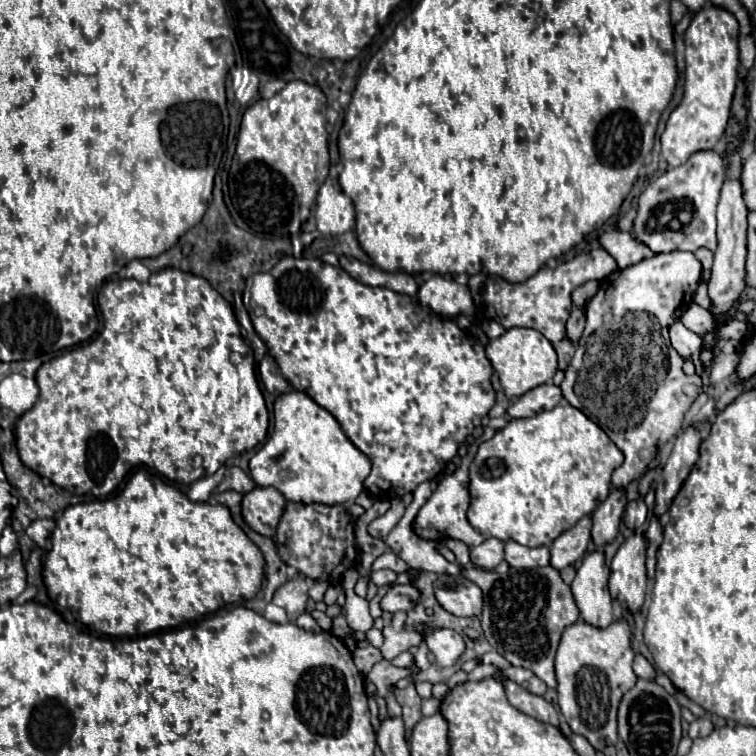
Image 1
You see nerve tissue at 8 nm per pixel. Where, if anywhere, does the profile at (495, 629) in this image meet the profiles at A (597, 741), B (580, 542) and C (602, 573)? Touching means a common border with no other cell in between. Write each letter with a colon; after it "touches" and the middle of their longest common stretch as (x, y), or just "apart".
A: touches (556, 652)
B: touches (554, 568)
C: touches (575, 601)

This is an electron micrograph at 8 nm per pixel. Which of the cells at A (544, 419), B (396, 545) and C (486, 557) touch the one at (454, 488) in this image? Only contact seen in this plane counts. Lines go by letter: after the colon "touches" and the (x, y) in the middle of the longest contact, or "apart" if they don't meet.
A: touches (468, 486)
B: touches (416, 514)
C: touches (478, 544)

